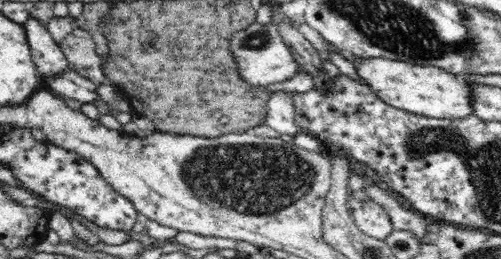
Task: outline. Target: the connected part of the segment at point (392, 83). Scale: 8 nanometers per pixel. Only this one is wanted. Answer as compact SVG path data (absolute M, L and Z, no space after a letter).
M381 57L357 58L351 63L359 79L387 105L428 118L463 119L471 115L471 93L463 77L433 66L425 67Z

